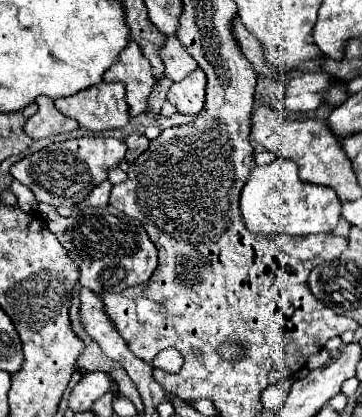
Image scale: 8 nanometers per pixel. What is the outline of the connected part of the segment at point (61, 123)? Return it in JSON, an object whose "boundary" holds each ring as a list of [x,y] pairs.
{"boundary":[[[37,97],[37,105],[39,105],[39,111],[25,123],[25,133],[29,137],[43,139],[49,135],[75,131],[79,127],[79,123],[75,119],[71,119],[71,117],[67,117],[55,109],[53,99]]]}

